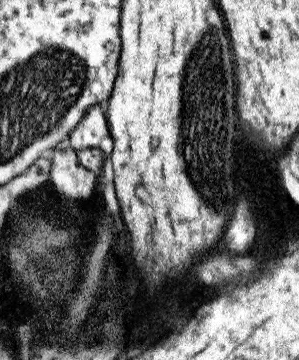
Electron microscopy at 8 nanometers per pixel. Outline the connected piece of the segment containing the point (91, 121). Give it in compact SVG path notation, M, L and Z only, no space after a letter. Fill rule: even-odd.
M100 104L92 106L81 122L71 131L66 143L79 153L80 150L86 148L95 148L99 146L99 142L109 136L110 130L107 128L107 119L101 112Z

